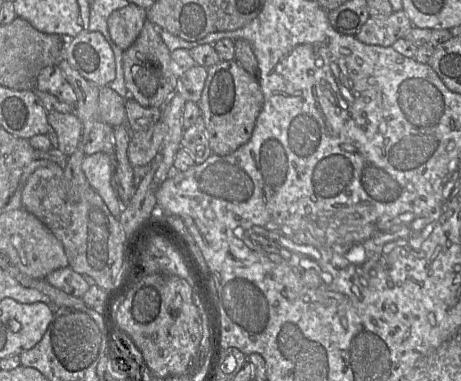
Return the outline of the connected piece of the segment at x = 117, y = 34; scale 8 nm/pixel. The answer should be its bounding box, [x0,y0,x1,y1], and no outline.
[108,3,147,50]

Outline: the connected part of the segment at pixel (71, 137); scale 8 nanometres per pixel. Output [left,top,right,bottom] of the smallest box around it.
[47,112,82,156]

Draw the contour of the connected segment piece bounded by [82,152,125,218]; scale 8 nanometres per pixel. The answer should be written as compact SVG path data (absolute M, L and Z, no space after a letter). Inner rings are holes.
M98 152L93 155L85 156L82 161L82 171L91 188L100 195L110 213L114 217L119 218L125 203L118 198L114 189L115 159L113 157L113 152Z

